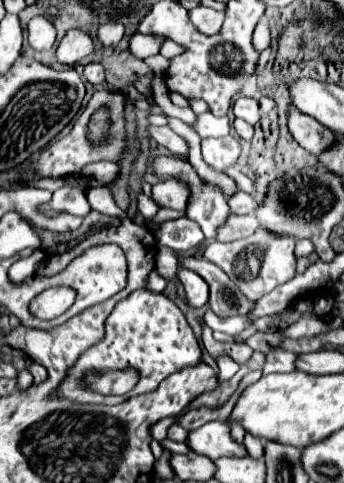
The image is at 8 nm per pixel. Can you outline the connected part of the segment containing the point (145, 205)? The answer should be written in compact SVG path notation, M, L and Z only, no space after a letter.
M139 191L137 195L135 195L135 201L138 211L141 214L144 214L142 216L145 218L151 219L158 211L158 206L156 205L156 203L151 201L151 199L149 199L149 197L145 195L145 193L141 193L141 191Z

